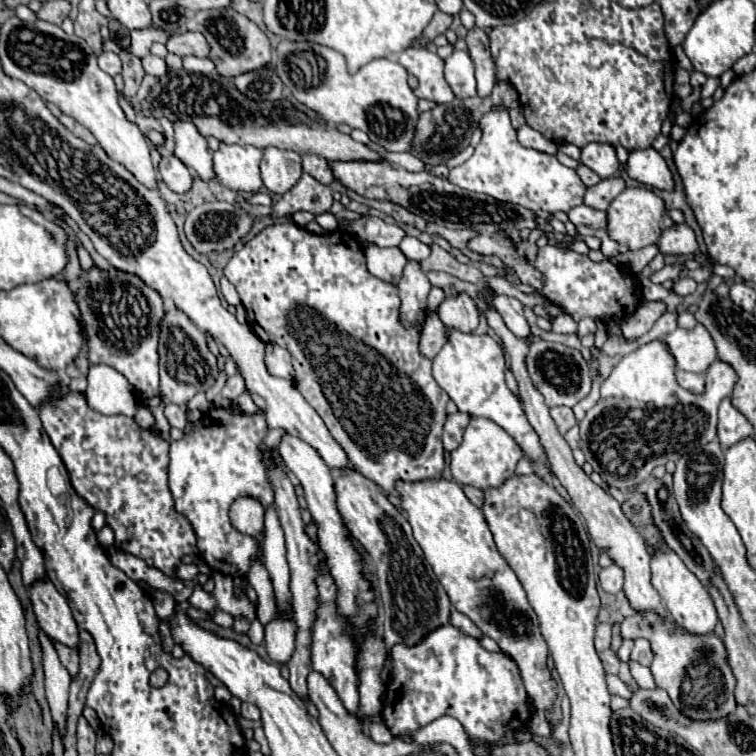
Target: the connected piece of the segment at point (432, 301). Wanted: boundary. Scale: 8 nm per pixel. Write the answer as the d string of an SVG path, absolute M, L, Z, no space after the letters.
M431 289L427 299L429 311L431 311L429 315L435 315L435 312L444 301L445 297L445 293L441 291L441 289Z

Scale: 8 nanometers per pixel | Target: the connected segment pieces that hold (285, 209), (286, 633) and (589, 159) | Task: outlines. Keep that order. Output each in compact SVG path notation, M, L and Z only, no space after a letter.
M303 175L291 191L287 191L277 203L273 203L271 217L283 219L297 211L309 211L313 215L319 215L319 213L327 213L331 205L333 205L331 189L315 181L313 177Z
M277 615L277 619L265 627L265 647L273 661L287 663L295 649L295 623Z
M589 143L583 147L581 163L595 171L601 179L613 177L619 169L619 159L615 155L613 145L609 143Z

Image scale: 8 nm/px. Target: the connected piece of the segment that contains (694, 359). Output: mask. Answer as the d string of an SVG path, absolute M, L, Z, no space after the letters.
M697 325L691 331L675 329L663 337L669 353L675 359L677 369L705 373L707 367L717 359L717 351L709 331L703 325Z

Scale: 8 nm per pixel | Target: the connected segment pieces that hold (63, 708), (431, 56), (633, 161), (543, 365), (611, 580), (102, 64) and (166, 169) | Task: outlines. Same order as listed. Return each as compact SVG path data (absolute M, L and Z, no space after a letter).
M39 631L39 643L43 651L43 671L45 671L45 693L51 707L53 721L59 729L61 739L65 739L65 723L67 723L67 711L69 711L69 683L71 675L59 661L55 643L45 631Z
M405 49L397 59L409 75L415 75L419 85L413 91L417 99L427 99L437 105L453 101L455 95L443 77L443 59L427 49Z
M637 149L629 151L629 159L625 163L625 171L631 179L655 187L655 189L673 189L671 171L667 169L663 157L653 149Z
M543 339L533 341L529 345L525 367L527 367L527 373L533 381L533 385L545 397L545 403L549 407L555 407L555 405L575 407L591 391L591 371L587 367L585 359L581 357L581 353L577 349L565 347L561 343L551 343L551 341L543 341Z
M617 565L601 569L599 585L603 587L605 593L619 593L623 587L623 571Z
M107 53L105 55L98 57L98 65L99 67L114 77L115 75L118 75L122 71L122 62L118 55L115 53Z
M167 157L159 163L159 171L161 171L161 179L167 183L167 187L179 195L187 193L193 187L193 177L189 173L189 169L175 157Z

